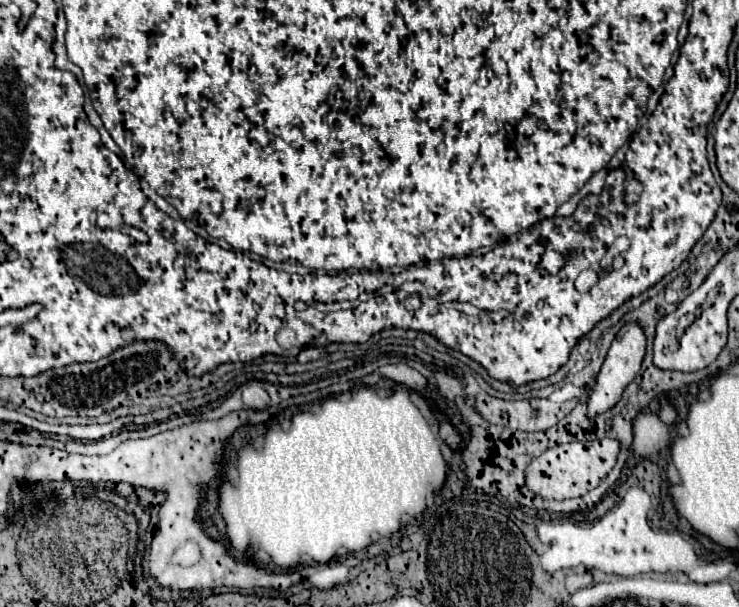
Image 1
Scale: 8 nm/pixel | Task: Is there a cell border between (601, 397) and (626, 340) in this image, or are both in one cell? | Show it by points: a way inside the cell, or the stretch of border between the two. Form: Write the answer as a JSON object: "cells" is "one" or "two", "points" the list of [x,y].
{"cells":"one","points":[[601,390],[630,367]]}

